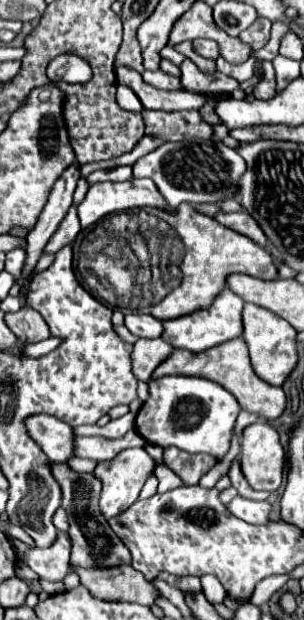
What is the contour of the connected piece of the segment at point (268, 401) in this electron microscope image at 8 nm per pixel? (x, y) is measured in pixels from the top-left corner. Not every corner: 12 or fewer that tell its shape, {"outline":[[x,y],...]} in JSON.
{"outline":[[230,339],[202,353],[174,349],[152,373],[216,381],[242,409],[270,421],[284,391],[254,373],[248,345]]}

